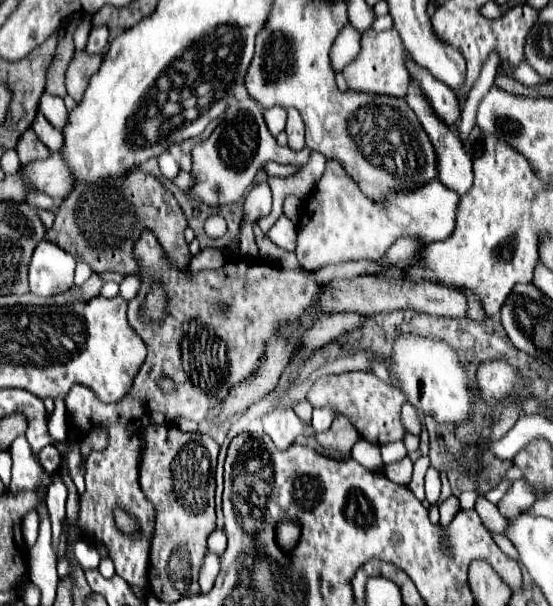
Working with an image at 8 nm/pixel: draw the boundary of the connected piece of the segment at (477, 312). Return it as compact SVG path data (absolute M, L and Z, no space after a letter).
M456 289L456 291L462 291L466 295L466 301L468 301L468 313L466 313L466 317L470 317L472 321L484 321L486 313L484 313L482 303L478 301L478 297L474 297L474 293L470 293L468 289Z

